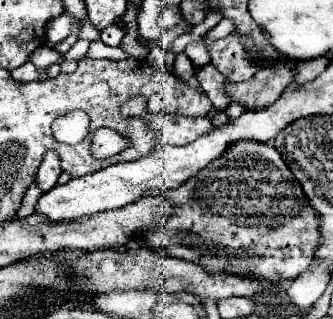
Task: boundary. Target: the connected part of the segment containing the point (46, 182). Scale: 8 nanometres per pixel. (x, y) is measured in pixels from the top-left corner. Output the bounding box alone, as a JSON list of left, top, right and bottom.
[36,151,62,193]

